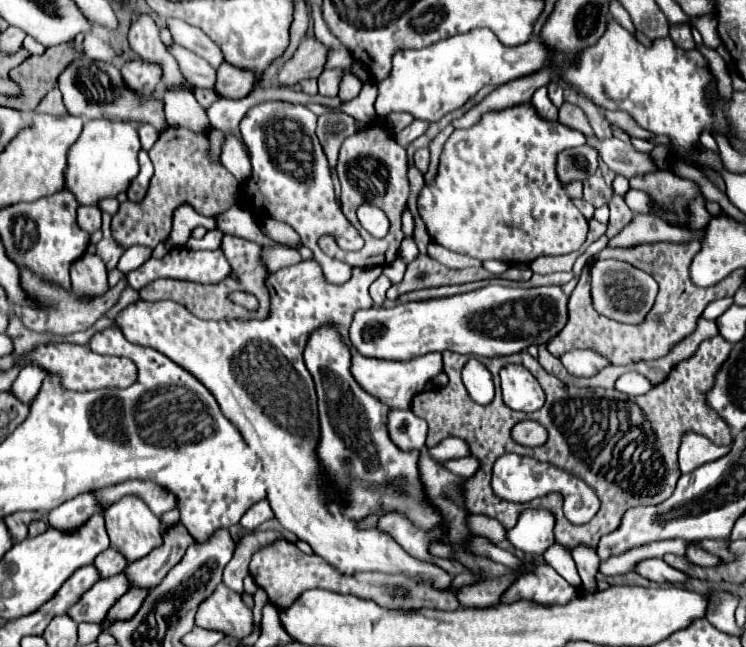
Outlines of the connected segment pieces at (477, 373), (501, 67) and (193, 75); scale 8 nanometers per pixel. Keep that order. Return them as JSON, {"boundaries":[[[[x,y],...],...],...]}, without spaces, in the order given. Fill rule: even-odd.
{"boundaries":[[[[470,359],[464,365],[464,369],[462,369],[462,381],[464,381],[466,391],[470,393],[470,397],[476,403],[488,405],[494,399],[492,373],[478,359]]],[[[474,29],[464,35],[454,35],[426,49],[400,51],[392,59],[392,73],[378,85],[376,113],[408,111],[416,119],[438,121],[442,115],[462,107],[484,85],[504,85],[516,77],[534,73],[552,61],[550,51],[540,41],[528,41],[516,47],[506,47],[492,31]]],[[[166,45],[166,49],[170,51],[170,55],[176,59],[182,75],[186,77],[188,83],[194,83],[196,87],[206,87],[212,89],[214,85],[214,67],[210,67],[210,63],[206,63],[202,57],[194,55],[192,51],[188,51],[182,45]]]]}

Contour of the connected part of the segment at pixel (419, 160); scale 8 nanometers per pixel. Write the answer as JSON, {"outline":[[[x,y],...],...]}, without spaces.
{"outline":[[[418,149],[414,153],[414,165],[418,167],[418,171],[424,175],[428,171],[428,163],[430,163],[430,153],[428,149]]]}

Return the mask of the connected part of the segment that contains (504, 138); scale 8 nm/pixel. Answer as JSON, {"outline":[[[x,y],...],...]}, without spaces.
{"outline":[[[532,103],[488,111],[470,129],[454,131],[448,145],[444,145],[434,183],[424,187],[418,197],[420,215],[432,241],[480,261],[498,259],[504,263],[528,263],[540,255],[576,251],[588,233],[588,221],[572,203],[572,197],[582,195],[582,183],[572,183],[564,189],[562,183],[558,183],[554,163],[558,151],[584,143],[586,135],[582,131],[560,121],[542,119]]]}

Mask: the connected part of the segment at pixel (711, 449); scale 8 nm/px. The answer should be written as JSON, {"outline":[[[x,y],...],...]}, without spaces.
{"outline":[[[686,433],[682,437],[682,445],[680,445],[680,451],[678,451],[680,471],[690,473],[696,467],[700,467],[702,463],[714,461],[720,455],[726,455],[728,451],[730,451],[730,447],[718,447],[698,433]]]}

